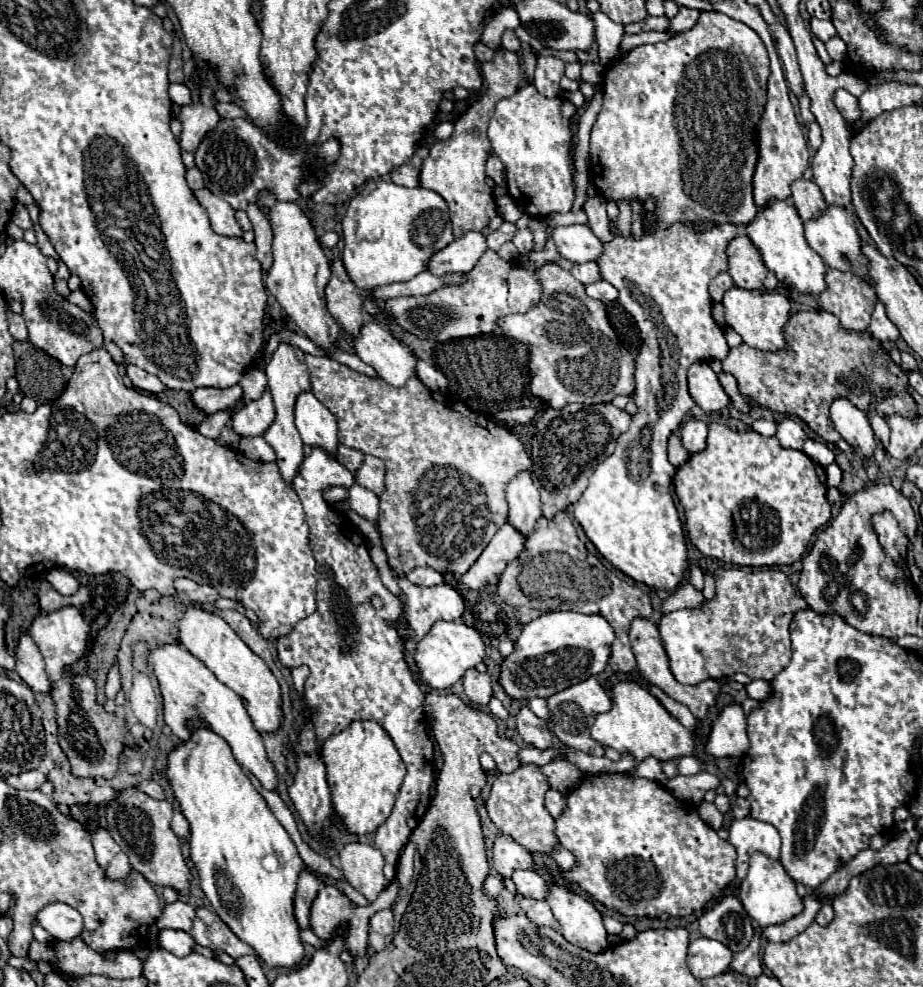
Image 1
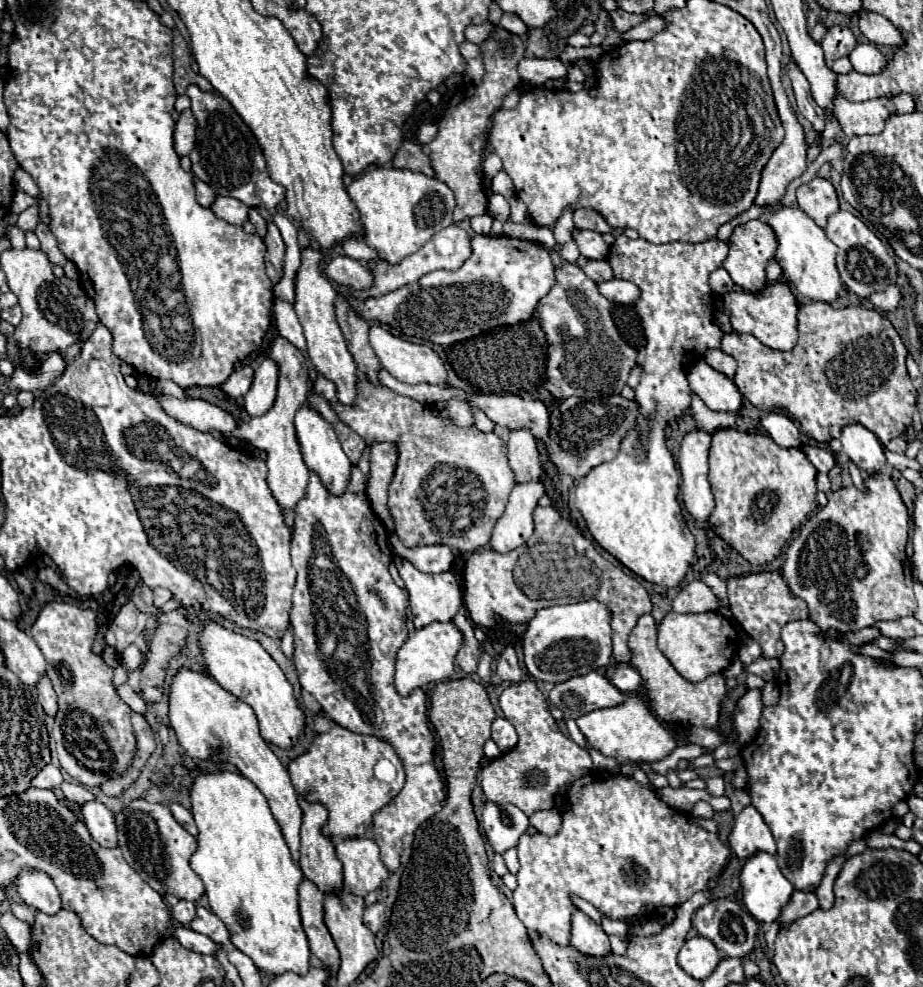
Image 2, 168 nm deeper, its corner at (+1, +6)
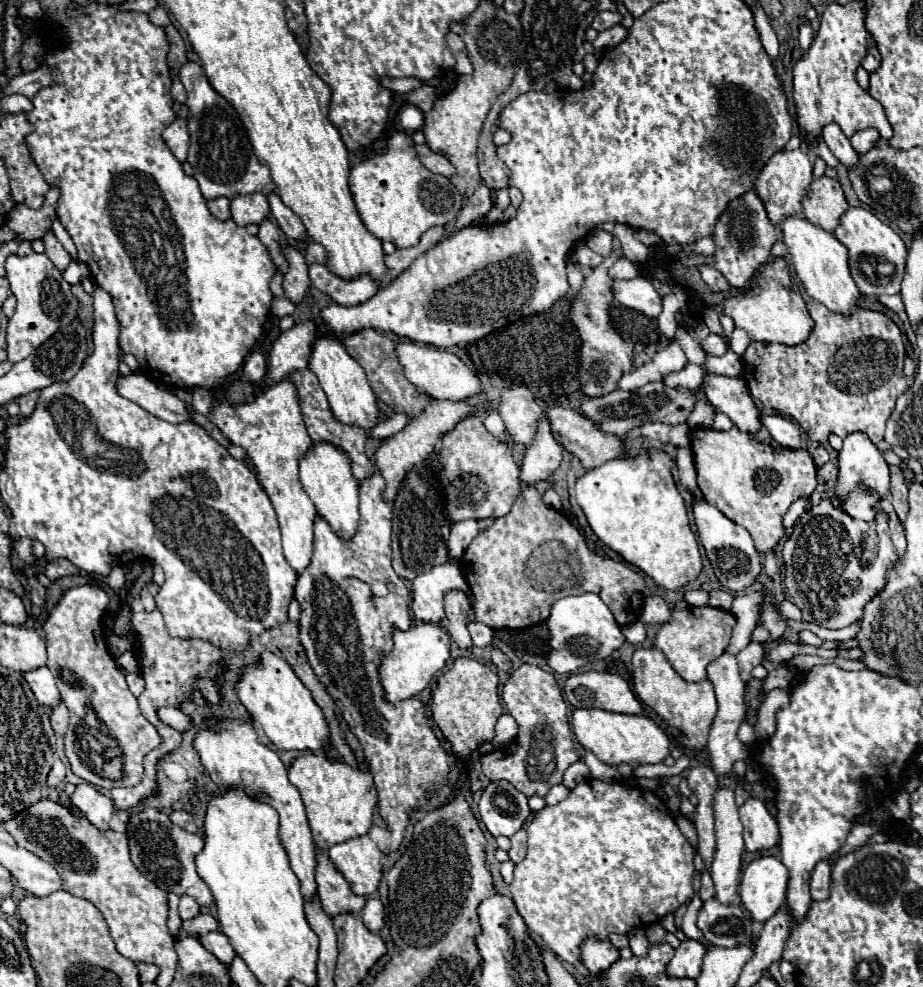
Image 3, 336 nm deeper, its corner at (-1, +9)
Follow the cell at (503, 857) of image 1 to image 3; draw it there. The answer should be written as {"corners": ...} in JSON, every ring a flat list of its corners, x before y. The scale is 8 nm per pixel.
{"corners":[[491,781,481,795,479,815,485,827,497,837,511,837,527,821,531,809,527,797,507,781]]}

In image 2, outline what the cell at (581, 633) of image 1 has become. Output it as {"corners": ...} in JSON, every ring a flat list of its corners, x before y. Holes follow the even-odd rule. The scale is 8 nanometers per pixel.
{"corners":[[597,600,551,606,535,614,523,634,523,662,535,680,565,682,603,668,611,660,611,612],[543,666,543,674,541,674]]}

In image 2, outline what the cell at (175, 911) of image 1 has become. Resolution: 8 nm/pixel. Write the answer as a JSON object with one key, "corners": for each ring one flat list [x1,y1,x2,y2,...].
{"corners":[[179,900,179,904,171,908,171,914,179,924,187,926,195,918,195,904,187,902,187,900]]}

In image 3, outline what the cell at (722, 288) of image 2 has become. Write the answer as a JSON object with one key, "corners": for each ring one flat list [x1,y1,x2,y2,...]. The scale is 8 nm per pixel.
{"corners":[[701,267,699,269,701,279,705,281,705,285,713,291,713,293,727,293,729,291,729,283,723,279,723,275,719,275,713,267]]}

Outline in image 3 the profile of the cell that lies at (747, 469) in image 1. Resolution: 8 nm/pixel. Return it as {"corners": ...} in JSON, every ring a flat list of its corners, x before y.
{"corners":[[707,427,691,429,691,451,693,451,695,471,697,471,697,483,699,483,699,489,703,491,705,501,717,507,733,523,745,527,751,533,759,553,767,553,775,549,777,541,785,535,785,527,781,523,783,515,787,513,793,501,801,497,809,497,817,485,815,483,817,467,807,451,803,449,791,451,783,447,773,449,771,445,757,441,753,435,741,433,737,427,731,427,729,431,717,431]]}

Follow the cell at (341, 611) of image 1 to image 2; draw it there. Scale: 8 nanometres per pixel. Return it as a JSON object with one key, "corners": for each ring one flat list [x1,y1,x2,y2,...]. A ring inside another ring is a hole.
{"corners":[[309,470,309,484,307,484,307,490,305,490,305,496,299,500,299,504,295,506,295,526,293,526,293,538,291,538,291,560,293,560,293,566,297,570,297,586,295,586,295,592,293,592,293,610,291,610,291,628,293,628,293,640,295,640,295,656,293,656,293,662,295,662,295,668,297,668,297,674,299,674,299,682,303,686,303,690,307,690,321,706,321,712,337,722,339,726,351,730,351,732,357,732,357,734,373,734,373,736,383,736,399,754,403,766,405,766,405,774,407,774,407,780,405,780,405,786,403,790,397,794,397,798,393,802,389,802,385,808,381,808,375,816,373,816,373,832,375,832,375,842,377,846,381,848,381,862,385,864,385,868,389,872,395,872,399,868,399,854,401,854,401,838,405,834,411,834,415,832,427,818,431,818,433,814,437,814,441,808,443,808,443,800,445,800,445,784,443,784,443,778,439,776,437,768,435,768,435,762,433,762,433,748,435,748,435,740,433,740,433,734,429,730,429,724,427,724,427,706,425,706,425,692,421,688,415,688,409,696,401,696,393,684,393,676,395,676,395,658,397,658,397,652,399,648,403,646,403,642,407,640,407,626,405,626,405,612,407,612,407,590,399,588,391,576,389,576,389,564,393,562,393,552,389,550,389,544,387,544,387,532,385,532,385,526,383,522,377,518,377,514,371,510,369,506,369,500,367,500,367,494,365,494,365,488,367,488,367,478,361,474,361,470,353,470,351,472,351,478,349,478,349,484,347,484,347,490,339,496,331,494,319,474,315,470],[369,588,375,588,379,590,379,594,371,594]]}

